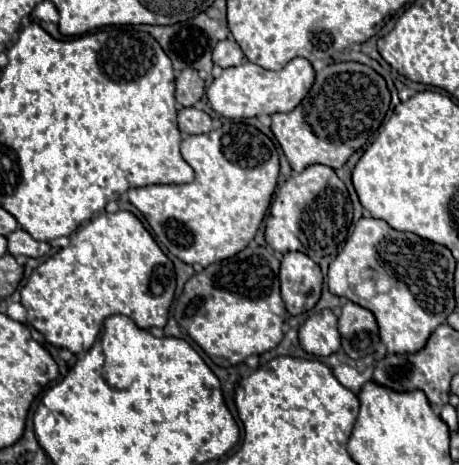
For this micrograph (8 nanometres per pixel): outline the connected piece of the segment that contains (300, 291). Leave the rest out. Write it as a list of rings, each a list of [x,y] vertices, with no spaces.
[[[286,252],[280,264],[280,288],[286,310],[292,316],[310,312],[320,300],[322,272],[306,254]]]

